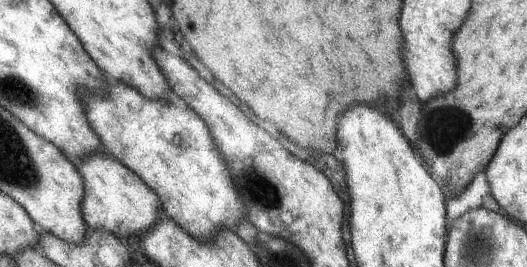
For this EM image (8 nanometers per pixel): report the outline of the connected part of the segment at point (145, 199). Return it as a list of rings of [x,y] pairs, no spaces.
[[[104,151],[85,156],[74,164],[83,178],[82,203],[79,204],[82,220],[91,230],[104,230],[124,240],[131,236],[140,239],[147,236],[147,232],[155,228],[155,222],[164,215],[155,192],[131,169]]]

